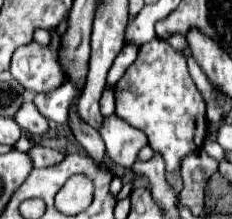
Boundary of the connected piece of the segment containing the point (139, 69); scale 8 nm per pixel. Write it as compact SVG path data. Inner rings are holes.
M153 39L139 47L137 59L115 85L115 105L115 113L121 119L145 131L151 149L163 155L169 173L179 171L183 157L197 151L205 141L205 99L189 77L185 55L163 39Z

